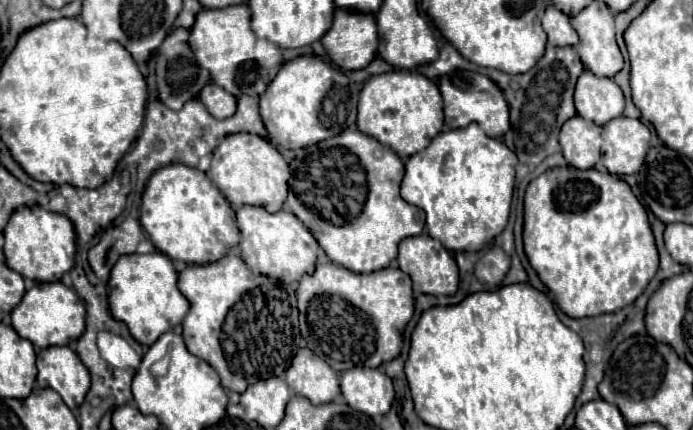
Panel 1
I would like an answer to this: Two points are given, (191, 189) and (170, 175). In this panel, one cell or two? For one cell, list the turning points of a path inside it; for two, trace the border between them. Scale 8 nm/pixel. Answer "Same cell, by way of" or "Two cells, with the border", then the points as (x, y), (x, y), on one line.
Same cell, by way of (192, 175)

